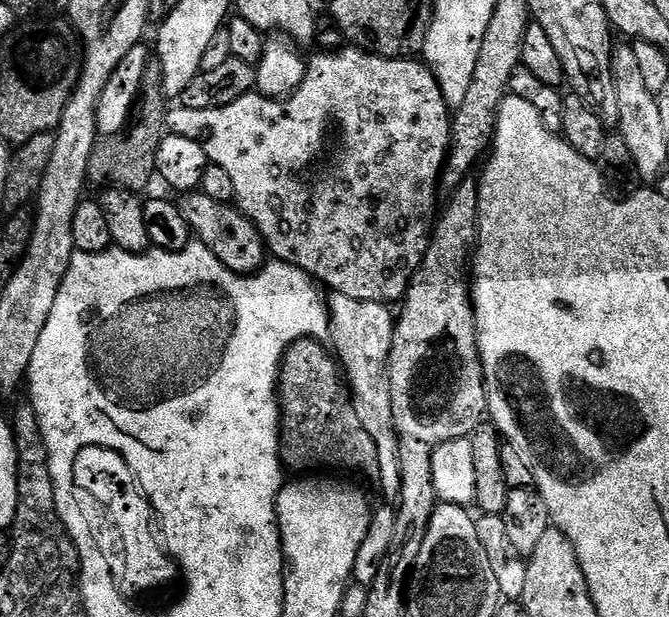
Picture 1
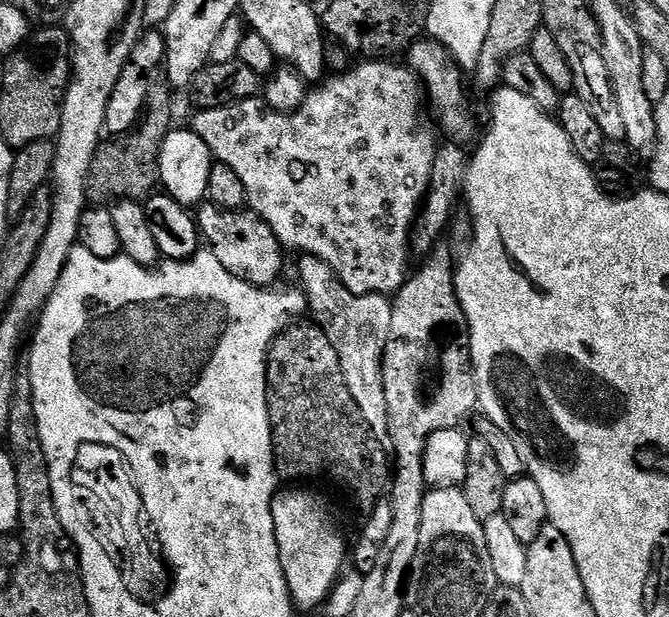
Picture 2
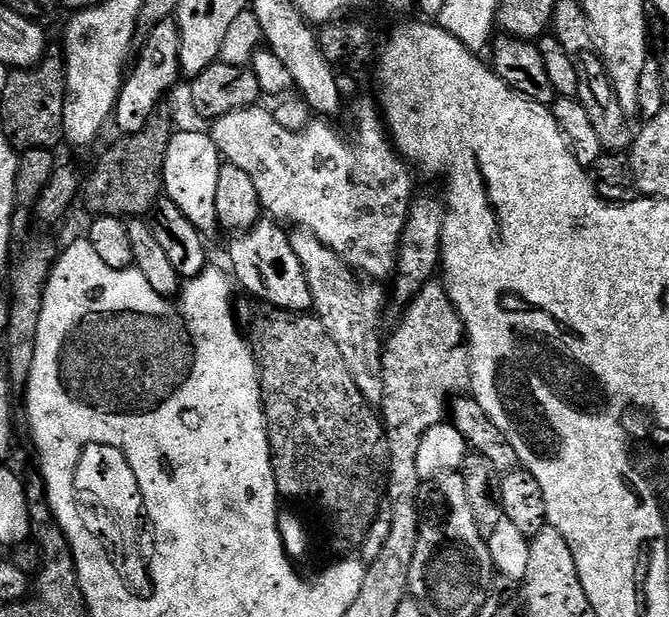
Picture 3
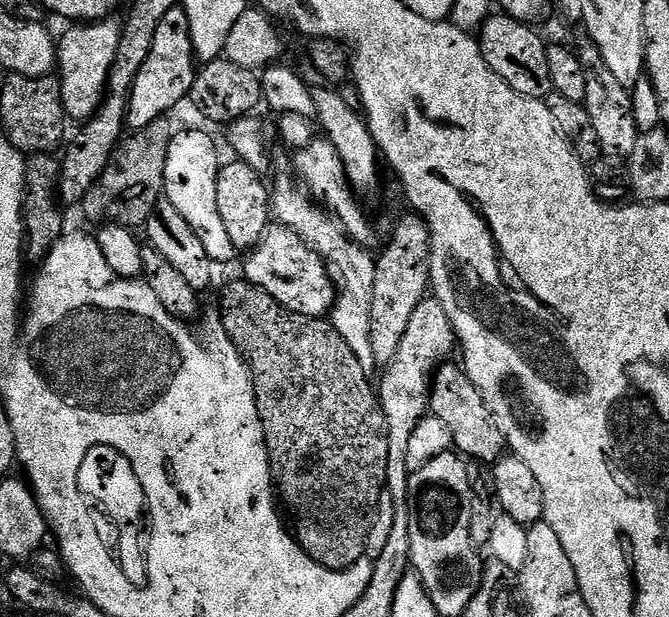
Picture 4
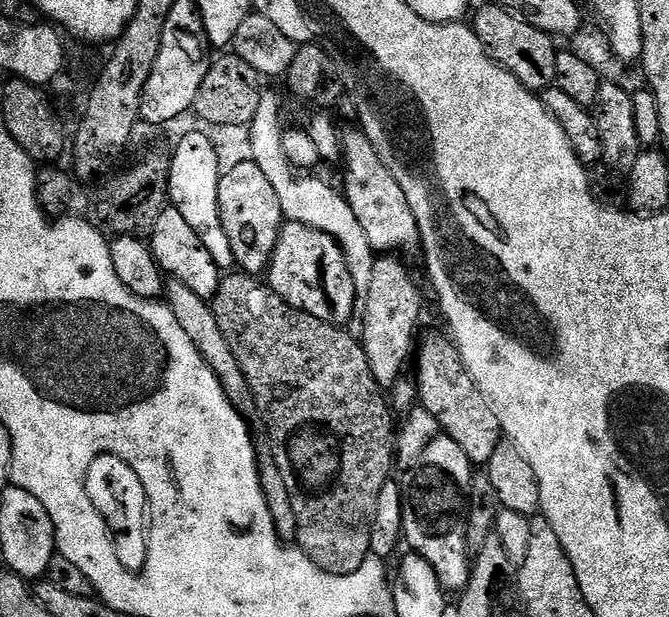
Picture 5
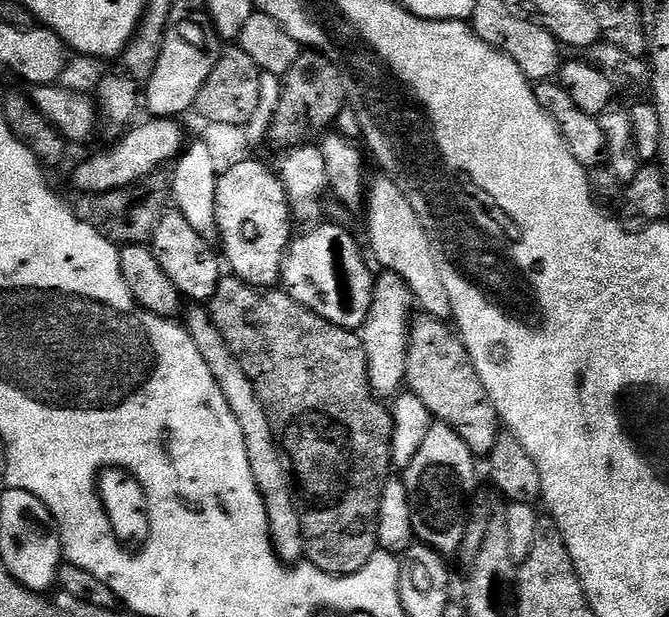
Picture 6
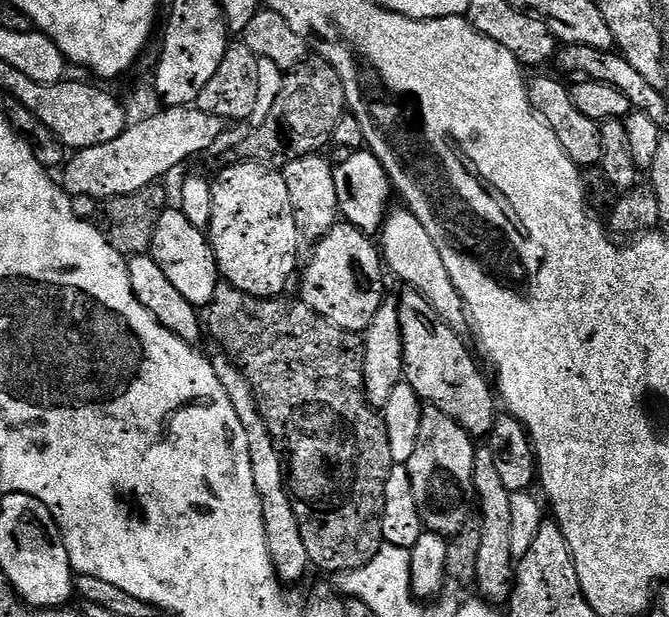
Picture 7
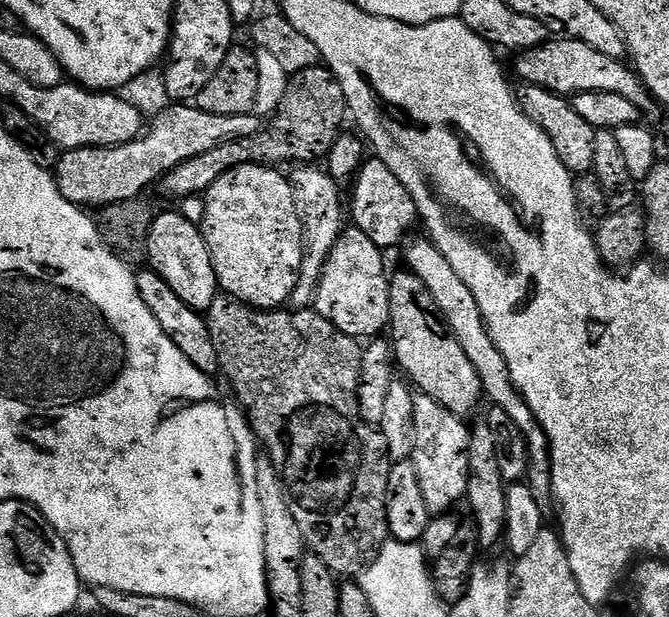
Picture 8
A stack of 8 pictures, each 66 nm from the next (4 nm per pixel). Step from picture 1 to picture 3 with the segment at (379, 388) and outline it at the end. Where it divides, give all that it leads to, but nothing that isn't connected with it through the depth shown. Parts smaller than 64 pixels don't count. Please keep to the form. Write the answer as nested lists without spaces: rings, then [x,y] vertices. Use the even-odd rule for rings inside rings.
[[[304,229],[289,233],[291,249],[302,262],[307,285],[310,286],[314,315],[320,319],[330,338],[337,343],[345,359],[346,367],[363,398],[373,406],[379,406],[384,393],[382,382],[382,336],[380,319],[384,316],[384,300],[378,286],[363,290],[361,279],[336,252],[326,247],[319,238]]]

